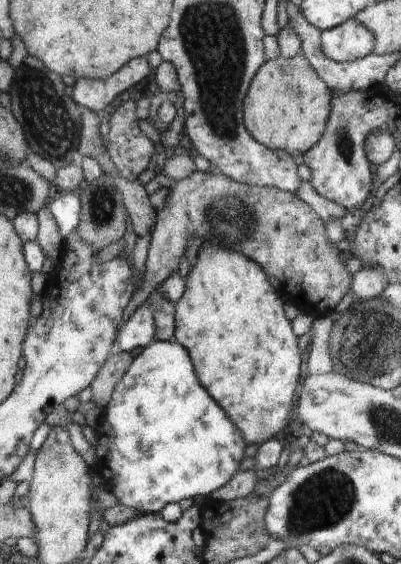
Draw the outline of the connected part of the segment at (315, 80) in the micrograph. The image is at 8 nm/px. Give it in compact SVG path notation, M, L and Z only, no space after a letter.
M302 54L291 59L278 56L265 61L253 76L247 95L243 100L242 121L247 131L260 144L272 150L283 150L295 158L306 154L322 138L329 117L331 97L331 90L306 57Z

